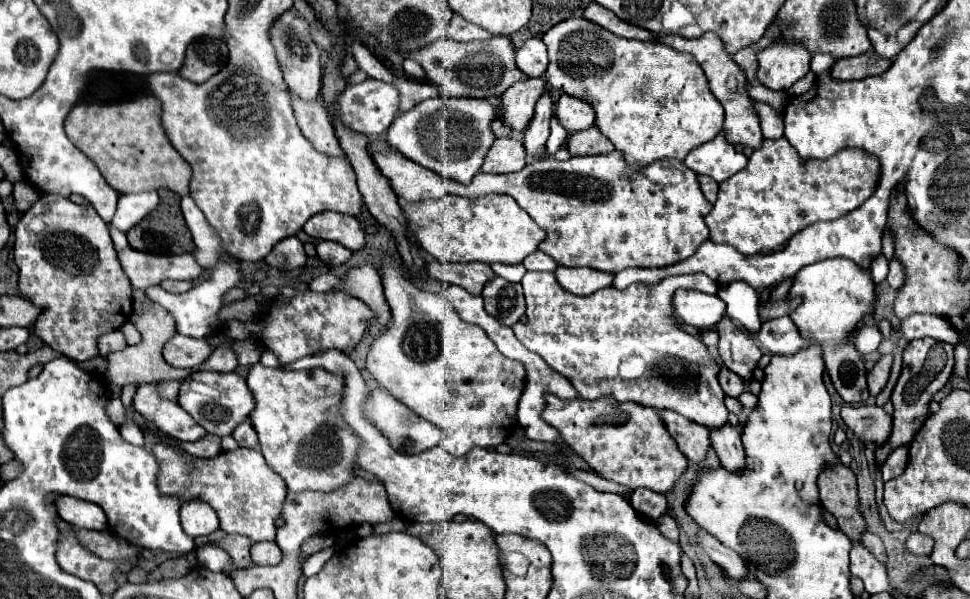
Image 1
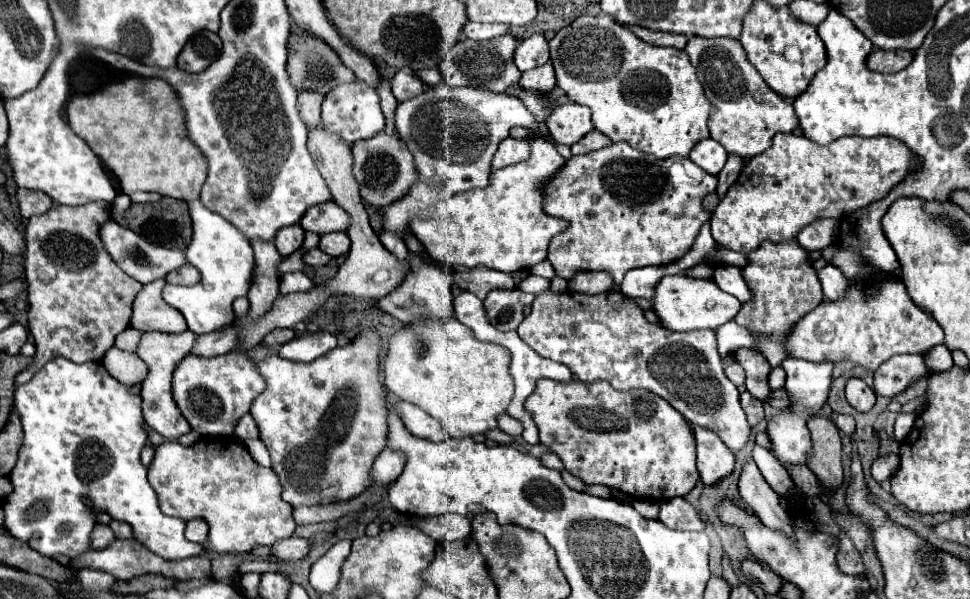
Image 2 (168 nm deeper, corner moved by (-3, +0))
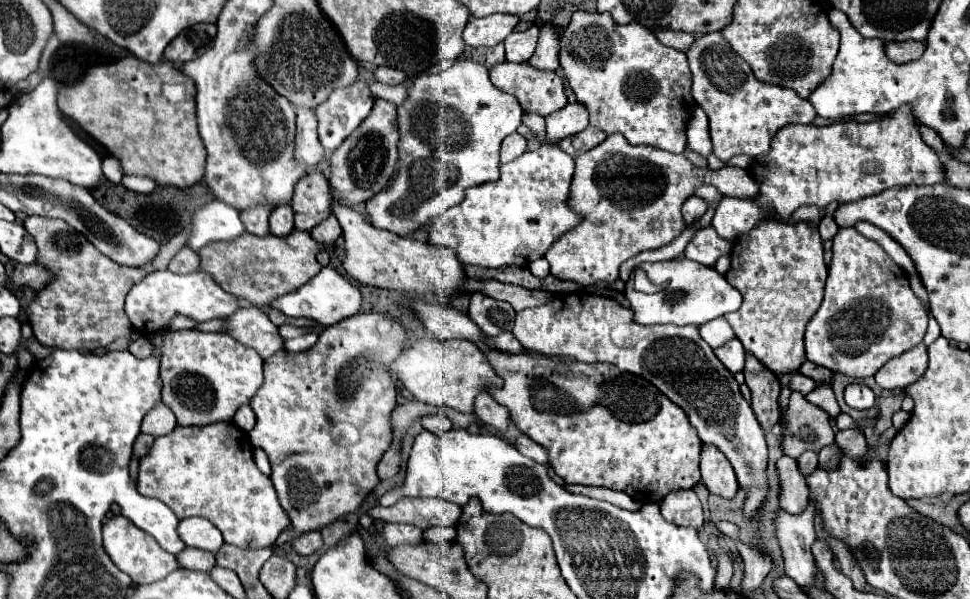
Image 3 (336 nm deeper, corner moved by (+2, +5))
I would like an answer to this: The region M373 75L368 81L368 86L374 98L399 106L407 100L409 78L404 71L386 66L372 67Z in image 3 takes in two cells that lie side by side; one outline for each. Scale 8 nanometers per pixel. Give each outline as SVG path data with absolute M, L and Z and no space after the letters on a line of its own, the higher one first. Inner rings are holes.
M374 66L372 67L373 75L371 79L383 83L386 85L400 85L400 83L409 81L404 71L396 70L395 68L386 66Z
M369 79L368 86L374 98L385 99L385 101L399 106L407 100L407 90L409 81L400 83L400 85L386 85L378 83L374 79Z

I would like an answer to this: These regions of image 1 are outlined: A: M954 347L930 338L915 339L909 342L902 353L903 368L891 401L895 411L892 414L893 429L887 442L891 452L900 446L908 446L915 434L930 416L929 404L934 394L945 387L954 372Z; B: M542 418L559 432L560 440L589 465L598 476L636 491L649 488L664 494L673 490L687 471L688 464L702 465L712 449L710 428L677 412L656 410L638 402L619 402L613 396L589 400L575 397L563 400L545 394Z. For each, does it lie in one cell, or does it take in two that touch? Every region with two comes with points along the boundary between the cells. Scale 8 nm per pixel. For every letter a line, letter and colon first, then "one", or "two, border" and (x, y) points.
A: one
B: two, border (660, 411), (659, 415), (665, 424), (666, 430), (676, 443), (678, 449), (690, 462)

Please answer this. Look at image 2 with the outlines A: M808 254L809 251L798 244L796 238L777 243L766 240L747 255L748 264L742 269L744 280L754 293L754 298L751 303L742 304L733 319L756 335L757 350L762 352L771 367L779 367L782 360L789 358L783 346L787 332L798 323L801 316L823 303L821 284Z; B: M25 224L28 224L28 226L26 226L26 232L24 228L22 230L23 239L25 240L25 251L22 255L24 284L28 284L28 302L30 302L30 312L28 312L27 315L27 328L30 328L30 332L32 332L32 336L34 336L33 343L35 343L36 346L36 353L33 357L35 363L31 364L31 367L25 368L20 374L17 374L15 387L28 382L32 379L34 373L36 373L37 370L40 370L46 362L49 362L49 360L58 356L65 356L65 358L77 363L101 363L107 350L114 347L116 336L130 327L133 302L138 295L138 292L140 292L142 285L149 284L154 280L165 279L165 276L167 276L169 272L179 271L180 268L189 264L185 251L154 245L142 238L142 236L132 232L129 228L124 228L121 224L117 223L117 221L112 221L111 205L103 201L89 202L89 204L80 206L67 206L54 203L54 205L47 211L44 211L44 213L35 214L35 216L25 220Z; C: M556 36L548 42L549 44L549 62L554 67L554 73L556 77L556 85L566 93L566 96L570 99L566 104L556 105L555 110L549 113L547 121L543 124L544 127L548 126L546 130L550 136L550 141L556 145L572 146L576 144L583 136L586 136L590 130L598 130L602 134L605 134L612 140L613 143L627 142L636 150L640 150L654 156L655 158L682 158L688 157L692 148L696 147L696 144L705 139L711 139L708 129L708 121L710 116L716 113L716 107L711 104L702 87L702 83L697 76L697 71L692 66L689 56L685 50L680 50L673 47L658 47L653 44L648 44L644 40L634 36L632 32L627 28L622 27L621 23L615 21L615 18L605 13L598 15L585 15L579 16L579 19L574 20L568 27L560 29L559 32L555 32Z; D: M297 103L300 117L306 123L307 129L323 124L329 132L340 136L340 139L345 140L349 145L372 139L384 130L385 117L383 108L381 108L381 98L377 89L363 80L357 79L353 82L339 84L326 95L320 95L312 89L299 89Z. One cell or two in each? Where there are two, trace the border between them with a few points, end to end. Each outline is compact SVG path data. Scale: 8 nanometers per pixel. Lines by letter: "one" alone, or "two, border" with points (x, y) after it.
A: one
B: two, border (110, 219), (98, 231), (104, 249), (127, 275), (142, 284)
C: two, border (570, 101), (585, 105), (590, 110), (590, 120), (594, 128)
D: two, border (324, 95), (320, 104), (320, 121), (322, 123)

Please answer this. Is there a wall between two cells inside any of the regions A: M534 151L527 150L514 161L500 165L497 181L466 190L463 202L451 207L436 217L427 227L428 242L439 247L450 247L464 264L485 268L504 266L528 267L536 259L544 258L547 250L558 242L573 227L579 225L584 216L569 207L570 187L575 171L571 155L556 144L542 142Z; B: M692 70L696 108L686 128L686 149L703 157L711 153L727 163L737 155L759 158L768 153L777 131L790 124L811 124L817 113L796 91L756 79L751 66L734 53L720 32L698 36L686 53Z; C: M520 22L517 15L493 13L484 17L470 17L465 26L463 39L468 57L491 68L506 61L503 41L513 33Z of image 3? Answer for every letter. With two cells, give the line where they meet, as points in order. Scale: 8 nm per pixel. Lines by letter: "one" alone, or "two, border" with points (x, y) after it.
A: one
B: two, border (696, 106), (700, 106), (707, 117), (712, 152)
C: two, border (502, 44), (499, 42), (493, 46), (477, 46), (467, 49)

